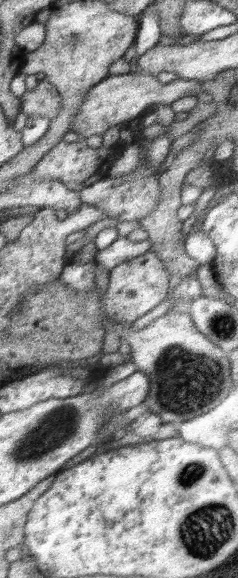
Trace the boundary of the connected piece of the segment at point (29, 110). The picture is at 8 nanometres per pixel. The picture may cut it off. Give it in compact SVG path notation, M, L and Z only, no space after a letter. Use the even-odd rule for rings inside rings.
M48 80L40 82L40 86L34 92L28 92L24 96L24 114L28 118L50 118L54 120L60 114L60 108L64 106L64 98L58 92L58 88L54 88L54 84L50 84Z

